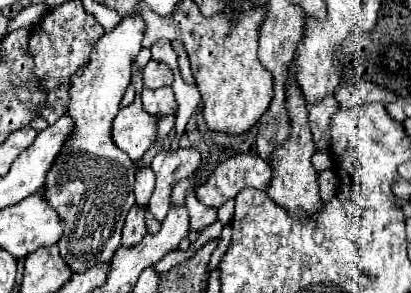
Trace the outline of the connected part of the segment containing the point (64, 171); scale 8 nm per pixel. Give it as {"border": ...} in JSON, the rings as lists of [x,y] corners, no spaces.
{"border":[[[131,16],[131,18],[123,18],[121,24],[113,30],[113,32],[107,32],[97,44],[95,44],[95,52],[93,52],[93,58],[91,62],[81,68],[79,72],[75,72],[75,76],[71,76],[71,88],[69,88],[69,104],[67,104],[67,116],[73,118],[73,132],[71,132],[71,140],[67,140],[59,152],[59,158],[55,158],[55,164],[51,166],[51,170],[47,172],[45,176],[45,184],[43,184],[43,196],[47,198],[47,202],[51,204],[51,208],[55,208],[55,212],[59,214],[59,218],[63,220],[63,236],[59,238],[57,246],[61,250],[61,256],[63,260],[67,260],[67,264],[71,264],[71,270],[73,272],[85,272],[85,268],[91,268],[93,264],[109,264],[115,250],[121,246],[121,228],[123,228],[123,222],[125,222],[125,216],[129,212],[129,208],[135,204],[135,194],[133,194],[133,182],[135,182],[135,164],[129,160],[129,156],[125,152],[121,152],[119,148],[115,148],[115,142],[111,140],[111,122],[113,118],[117,116],[119,112],[119,102],[129,86],[129,78],[131,78],[131,60],[139,54],[141,50],[141,40],[143,40],[143,32],[145,32],[145,20],[139,18],[139,16]]]}

